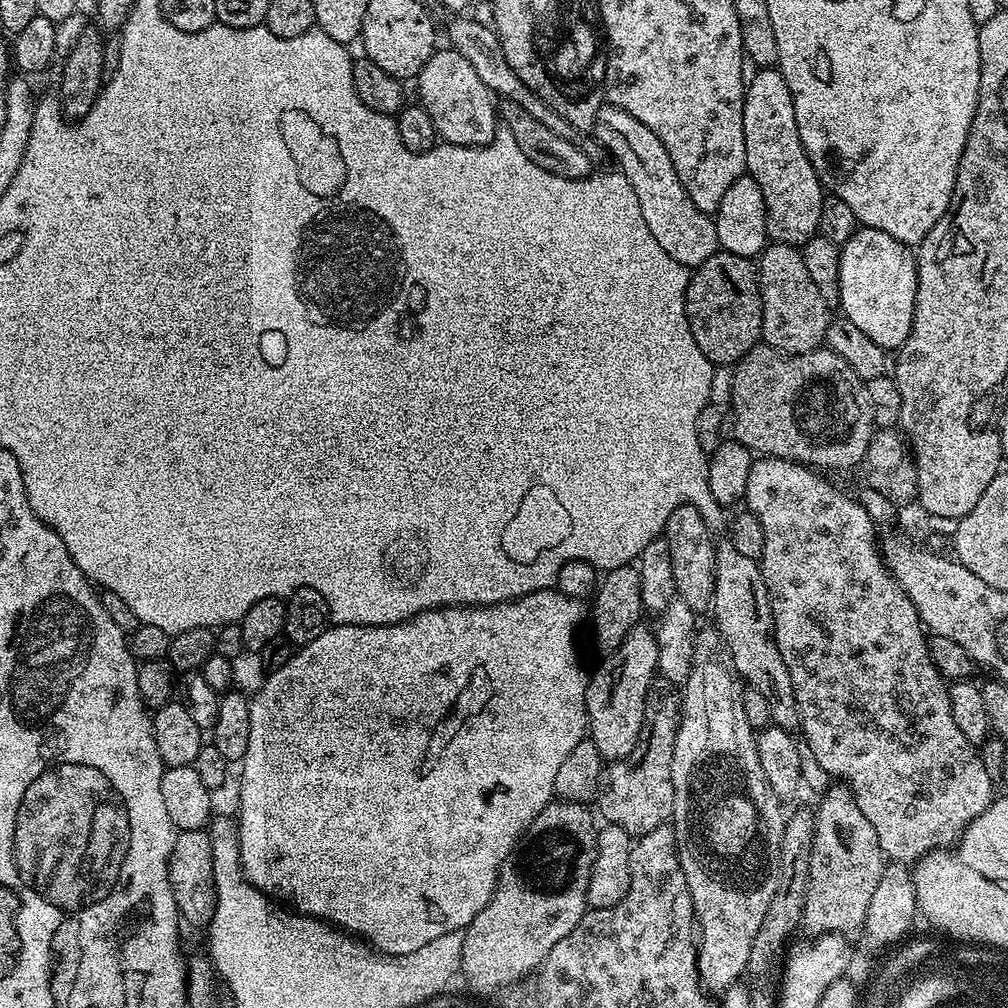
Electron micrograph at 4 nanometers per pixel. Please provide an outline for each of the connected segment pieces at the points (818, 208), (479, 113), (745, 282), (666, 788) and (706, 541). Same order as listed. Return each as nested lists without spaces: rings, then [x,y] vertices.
[[[779,67],[761,68],[757,76],[747,81],[744,90],[744,109],[742,110],[742,130],[746,142],[746,172],[758,182],[762,190],[762,198],[766,198],[766,218],[768,219],[768,235],[775,243],[802,246],[820,231],[822,218],[822,202],[826,189],[820,183],[818,174],[802,146],[802,138],[798,138],[798,122],[794,118],[794,98],[790,94],[790,86],[786,86],[786,78]]]
[[[444,46],[433,52],[426,62],[426,66],[422,66],[418,83],[420,83],[418,103],[421,108],[426,110],[426,114],[430,114],[430,118],[436,127],[436,135],[443,143],[474,146],[475,144],[489,144],[496,137],[498,127],[497,101],[494,99],[491,90],[479,80],[474,66],[470,66],[470,62],[466,62],[466,58],[462,58],[462,54],[458,54],[455,48]]]
[[[718,250],[706,258],[688,277],[684,305],[694,342],[698,342],[700,355],[708,359],[709,365],[735,366],[750,349],[761,343],[760,273],[749,257]]]
[[[667,682],[653,683],[644,703],[644,725],[638,742],[626,758],[605,763],[596,791],[595,807],[599,815],[614,826],[622,826],[633,838],[645,836],[650,830],[669,823],[674,810],[672,759],[674,742],[680,725],[681,697]]]
[[[690,502],[686,506],[678,506],[670,514],[662,536],[670,546],[670,558],[674,562],[674,582],[679,599],[690,606],[690,610],[703,613],[712,603],[712,595],[716,593],[716,544],[712,540],[712,532],[699,512],[697,505]]]

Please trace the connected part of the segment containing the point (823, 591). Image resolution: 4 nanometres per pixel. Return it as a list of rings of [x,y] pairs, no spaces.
[[[761,455],[753,459],[750,466],[750,478],[746,481],[743,503],[747,511],[753,512],[758,522],[762,522],[762,530],[766,530],[766,550],[758,563],[770,598],[778,650],[782,654],[782,662],[786,662],[786,670],[790,670],[790,682],[794,686],[800,711],[800,728],[808,739],[808,748],[822,771],[829,772],[836,776],[832,778],[848,785],[856,805],[862,810],[862,814],[866,814],[870,826],[874,826],[880,839],[880,851],[885,857],[889,861],[912,866],[926,853],[934,852],[937,848],[949,849],[959,841],[970,822],[974,822],[978,814],[982,814],[992,805],[994,782],[986,774],[977,745],[971,744],[966,734],[958,730],[954,714],[950,714],[949,681],[934,666],[930,640],[914,602],[910,602],[906,590],[902,590],[892,571],[884,565],[878,536],[876,540],[877,525],[872,523],[870,514],[866,514],[855,495],[847,496],[842,489],[835,488],[830,481],[823,480],[820,476],[823,475],[819,471],[803,464],[795,464],[792,460]]]

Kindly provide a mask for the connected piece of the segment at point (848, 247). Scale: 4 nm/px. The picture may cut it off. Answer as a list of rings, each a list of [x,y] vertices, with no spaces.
[[[857,227],[840,249],[840,303],[843,319],[854,322],[878,346],[899,350],[914,322],[914,298],[918,290],[916,254],[909,245],[873,228]]]

